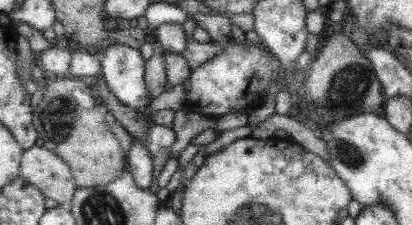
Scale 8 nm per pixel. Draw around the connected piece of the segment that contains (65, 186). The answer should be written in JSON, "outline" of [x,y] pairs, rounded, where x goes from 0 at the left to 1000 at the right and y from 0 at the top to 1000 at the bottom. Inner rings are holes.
{"outline":[[[104,644],[56,671],[51,782],[143,916],[167,920],[192,849],[163,716]]]}

